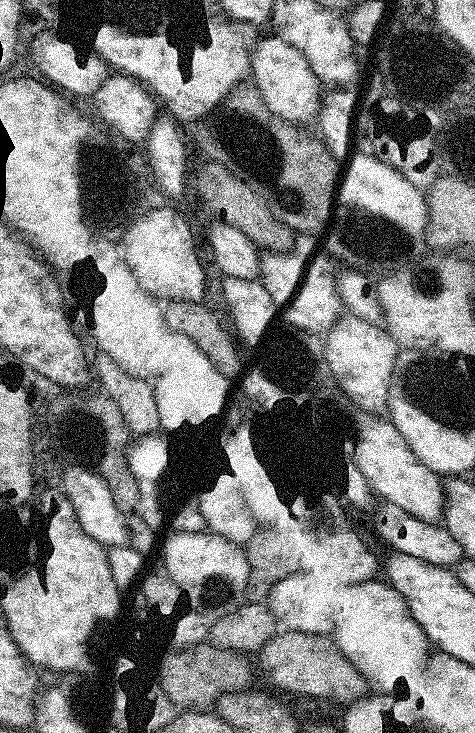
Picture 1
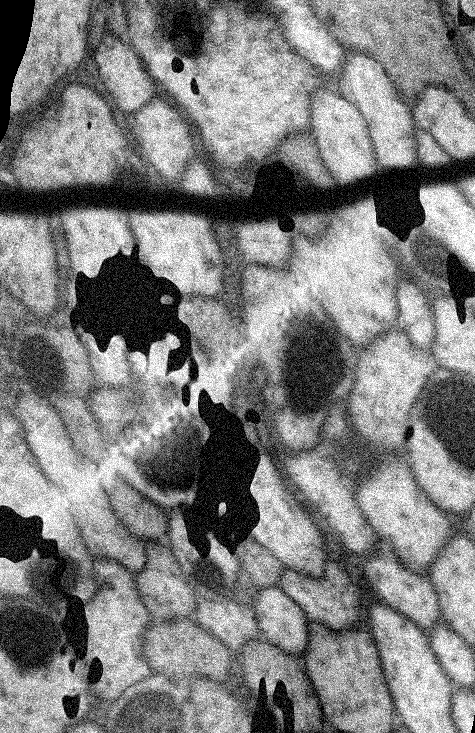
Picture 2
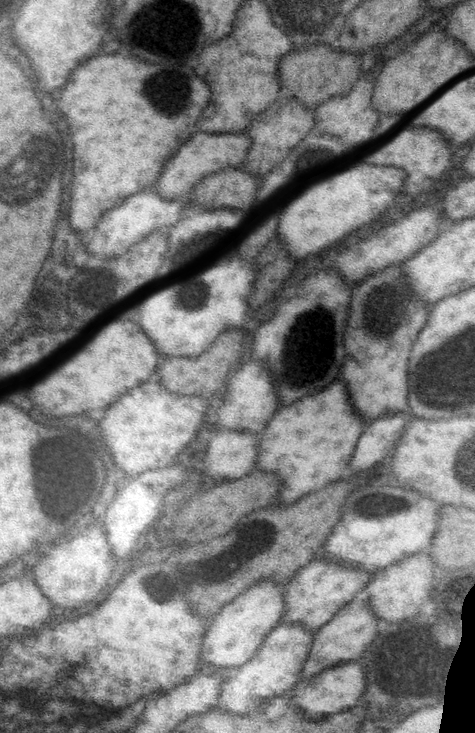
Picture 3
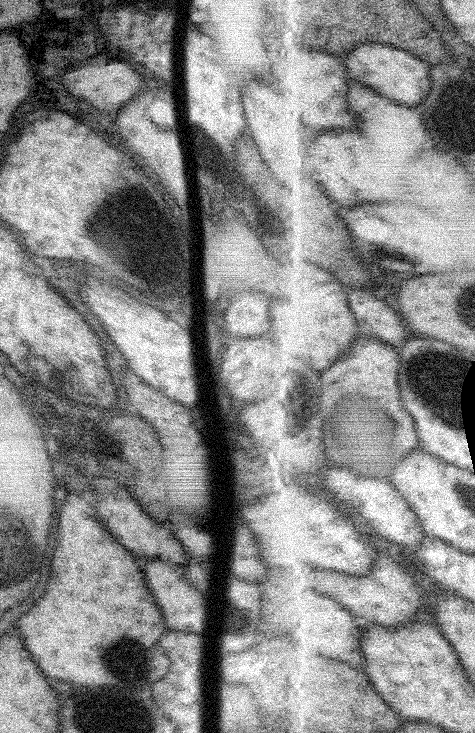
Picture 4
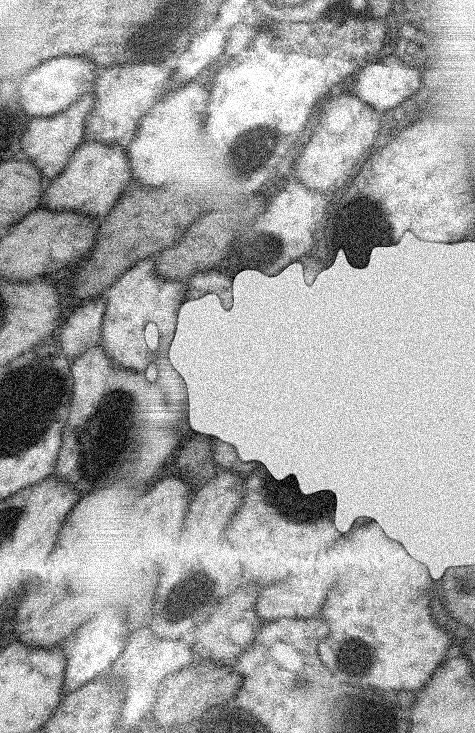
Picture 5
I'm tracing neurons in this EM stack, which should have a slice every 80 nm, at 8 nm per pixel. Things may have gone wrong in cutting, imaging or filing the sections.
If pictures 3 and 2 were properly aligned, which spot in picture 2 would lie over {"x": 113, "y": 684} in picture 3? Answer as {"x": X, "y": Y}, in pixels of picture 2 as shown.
{"x": 239, "y": 42}

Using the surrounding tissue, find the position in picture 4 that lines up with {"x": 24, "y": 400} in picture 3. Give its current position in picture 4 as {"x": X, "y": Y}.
{"x": 57, "y": 258}

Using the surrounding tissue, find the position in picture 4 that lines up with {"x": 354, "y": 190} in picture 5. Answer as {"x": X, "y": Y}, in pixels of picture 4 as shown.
{"x": 158, "y": 204}

